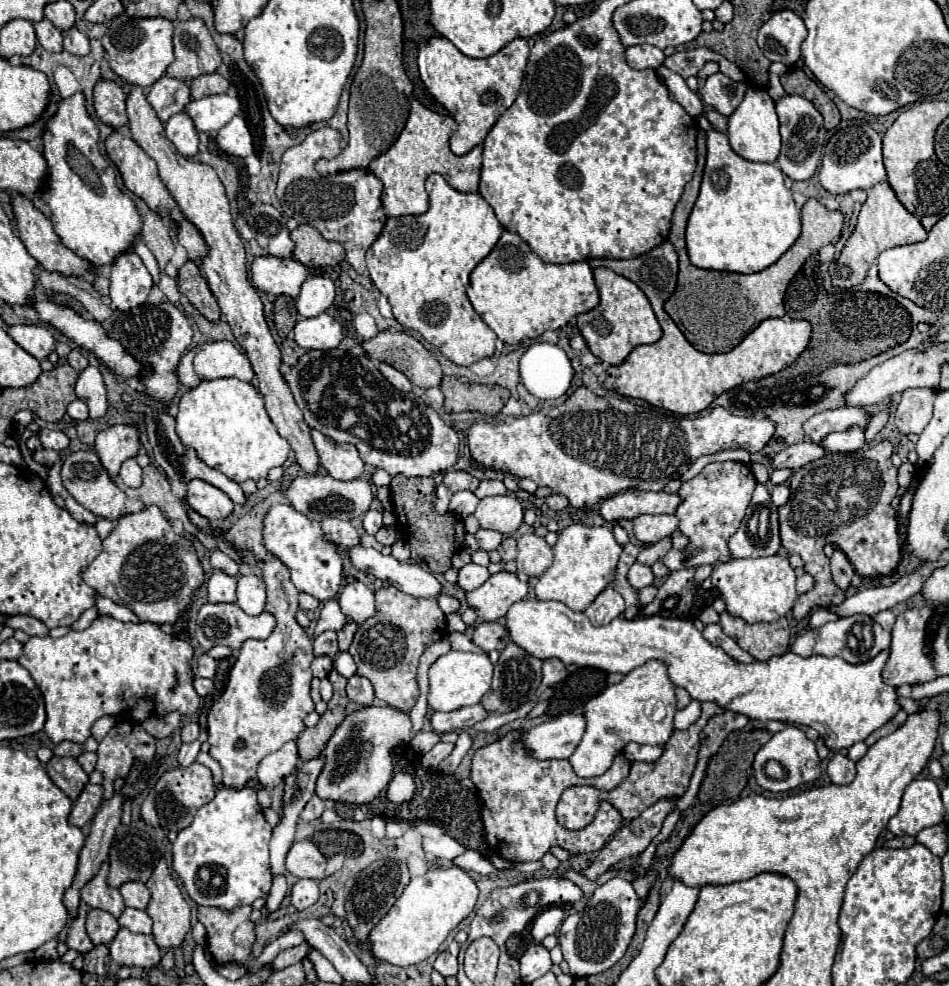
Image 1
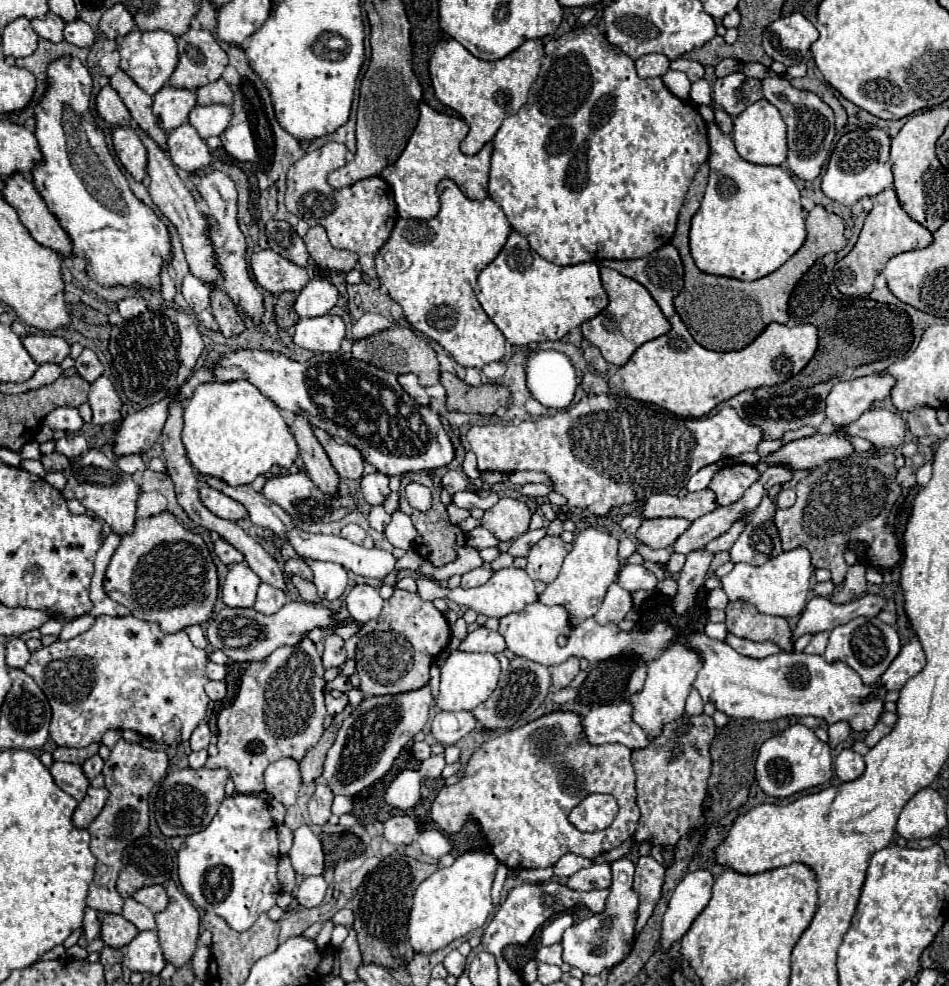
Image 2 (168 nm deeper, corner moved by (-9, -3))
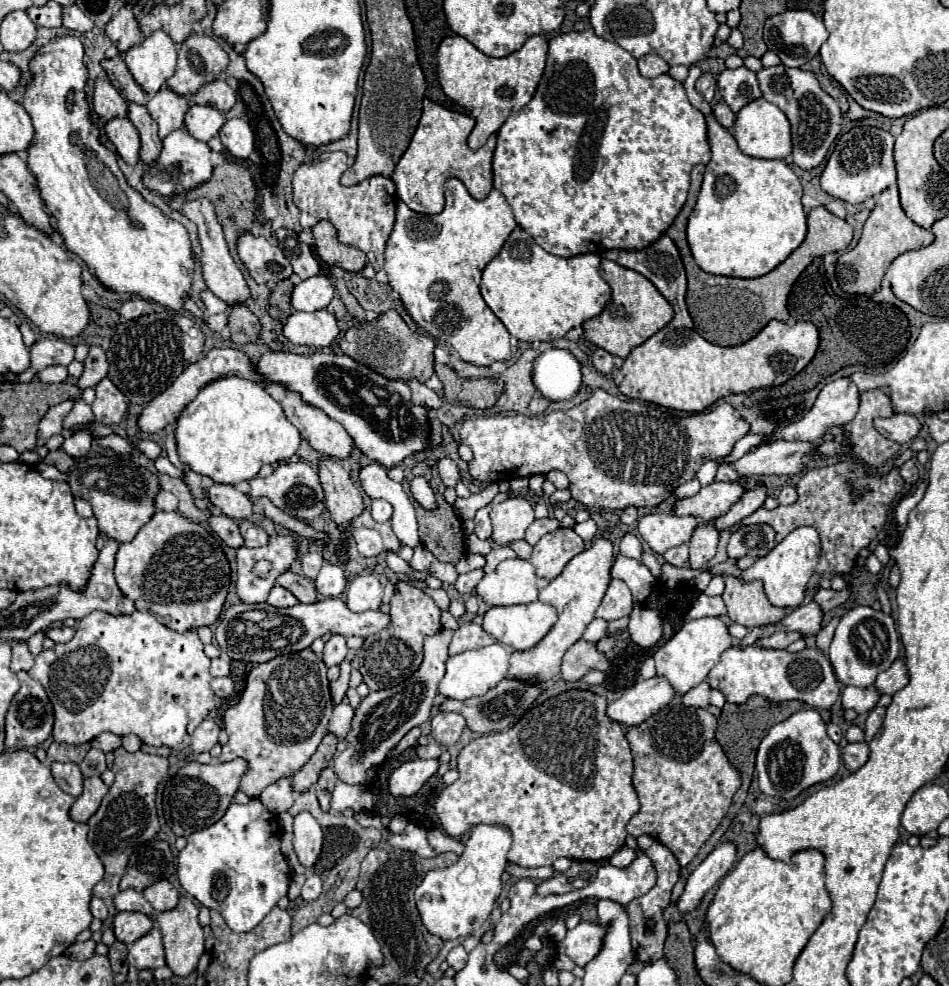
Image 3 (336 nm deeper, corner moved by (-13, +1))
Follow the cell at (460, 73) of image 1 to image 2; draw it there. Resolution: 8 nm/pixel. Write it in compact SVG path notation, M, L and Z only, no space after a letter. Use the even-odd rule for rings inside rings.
M442 40L434 48L430 58L430 78L436 98L456 110L470 126L470 132L460 146L464 154L480 152L480 148L494 138L504 118L516 114L526 104L528 90L540 70L540 58L542 52L536 40L526 40L518 50L496 62L484 62L472 56L456 40Z

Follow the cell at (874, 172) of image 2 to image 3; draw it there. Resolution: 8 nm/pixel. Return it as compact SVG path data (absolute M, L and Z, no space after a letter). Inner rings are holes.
M856 126L850 132L842 134L820 176L822 190L844 202L860 204L866 198L876 196L888 186L896 184L892 146L894 146L894 136L886 130L872 128L872 126Z

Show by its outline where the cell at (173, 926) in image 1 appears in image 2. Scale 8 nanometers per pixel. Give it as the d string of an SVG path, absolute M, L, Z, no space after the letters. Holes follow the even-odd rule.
M172 880L168 882L166 892L170 902L164 912L156 914L156 932L166 962L170 962L174 968L180 968L190 962L196 950L200 916L188 896L184 896Z

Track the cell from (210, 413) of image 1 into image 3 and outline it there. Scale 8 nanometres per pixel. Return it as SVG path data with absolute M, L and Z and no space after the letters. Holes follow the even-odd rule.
M224 376L206 384L184 408L176 424L176 440L180 460L196 474L210 476L218 484L238 484L252 480L264 464L294 456L300 446L300 432L262 384Z

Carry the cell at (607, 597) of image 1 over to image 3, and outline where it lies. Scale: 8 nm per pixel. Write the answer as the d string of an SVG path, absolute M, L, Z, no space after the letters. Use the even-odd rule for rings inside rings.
M612 580L602 604L596 610L596 616L604 618L604 620L618 620L618 618L628 616L630 612L632 612L630 588L620 580Z

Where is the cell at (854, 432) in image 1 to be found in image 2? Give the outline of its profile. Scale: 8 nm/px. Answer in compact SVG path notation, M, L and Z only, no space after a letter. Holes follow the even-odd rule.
M816 434L810 438L800 438L784 444L780 450L768 454L764 464L768 466L788 466L792 470L812 470L828 460L844 458L852 454L854 448L846 438L834 434Z

